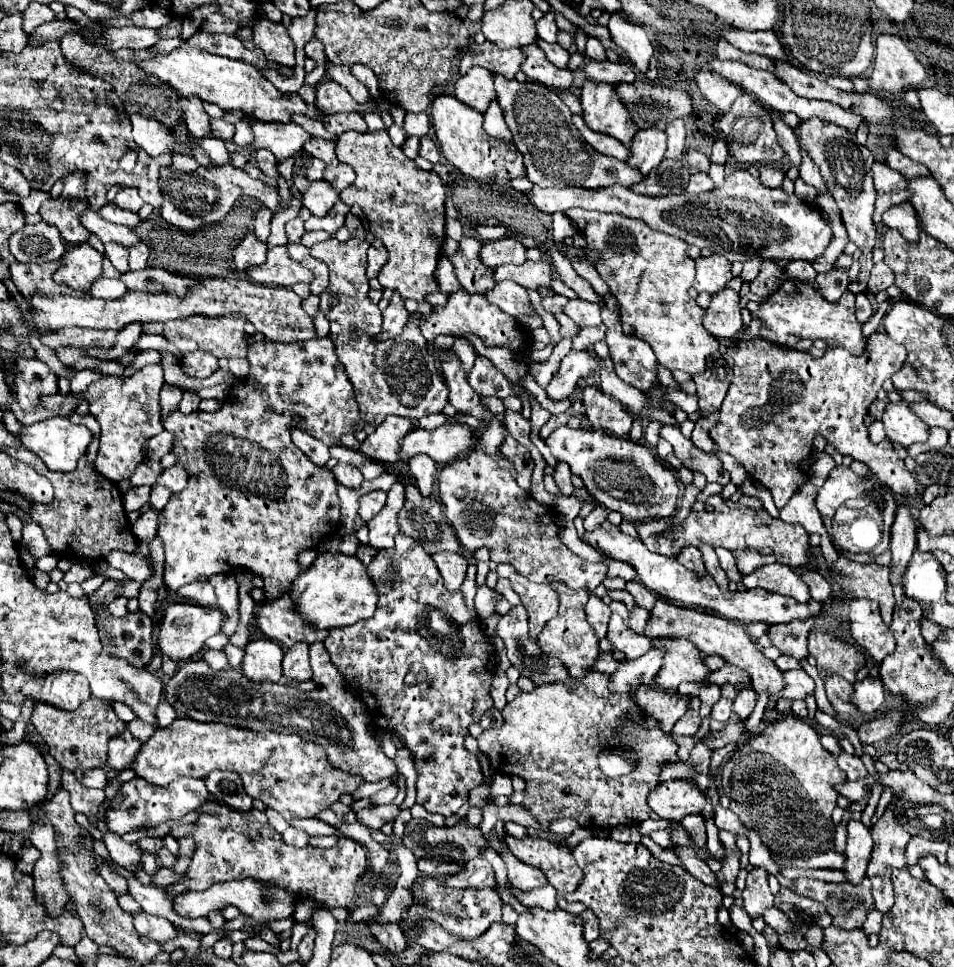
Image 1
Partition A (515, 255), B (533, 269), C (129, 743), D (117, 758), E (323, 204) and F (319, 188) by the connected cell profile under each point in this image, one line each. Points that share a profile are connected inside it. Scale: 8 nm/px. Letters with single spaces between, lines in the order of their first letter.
A
B
C D
E F

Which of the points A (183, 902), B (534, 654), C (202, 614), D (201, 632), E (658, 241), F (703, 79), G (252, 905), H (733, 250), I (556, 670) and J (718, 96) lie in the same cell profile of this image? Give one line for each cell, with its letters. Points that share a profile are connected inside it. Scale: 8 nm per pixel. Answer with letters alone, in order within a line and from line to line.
A G
B I
C D
E
F J
H

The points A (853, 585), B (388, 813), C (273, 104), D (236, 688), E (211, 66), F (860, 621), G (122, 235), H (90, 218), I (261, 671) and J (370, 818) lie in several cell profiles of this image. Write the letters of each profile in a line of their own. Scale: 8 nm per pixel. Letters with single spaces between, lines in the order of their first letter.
A
B J
C E
D
F
G H
I

